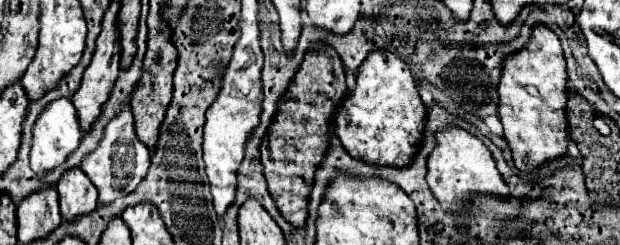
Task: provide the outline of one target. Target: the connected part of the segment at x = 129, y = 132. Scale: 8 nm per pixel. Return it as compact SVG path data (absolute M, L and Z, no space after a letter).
M125 106L123 112L119 112L109 126L105 128L105 136L99 142L97 150L91 152L85 160L81 170L87 174L87 178L93 182L93 186L99 192L97 204L105 206L115 202L119 196L123 194L131 194L135 192L135 188L139 186L139 182L145 178L147 170L149 170L149 148L145 144L141 144L135 136L135 124L133 124L133 114L131 108Z

